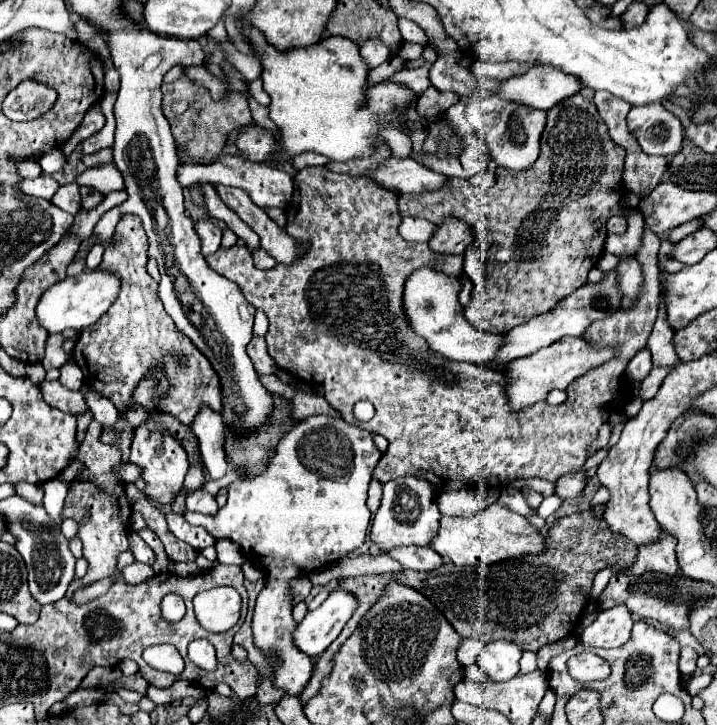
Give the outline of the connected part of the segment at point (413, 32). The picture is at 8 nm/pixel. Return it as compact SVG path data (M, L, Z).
M399 18L399 32L401 32L401 38L405 42L413 42L413 44L421 44L421 46L427 46L427 36L425 32L419 28L419 24L407 20L407 18Z

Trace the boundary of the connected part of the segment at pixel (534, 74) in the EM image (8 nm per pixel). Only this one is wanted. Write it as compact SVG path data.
M533 66L525 74L501 82L495 94L529 108L549 110L555 102L561 102L579 90L579 82L569 74L559 74L553 66Z

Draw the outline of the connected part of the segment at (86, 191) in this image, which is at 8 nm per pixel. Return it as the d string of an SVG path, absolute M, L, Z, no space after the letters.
M81 186L81 206L83 206L83 208L91 210L91 208L95 208L99 202L103 202L103 196L101 196L97 190L93 190L93 188L89 188L89 186Z

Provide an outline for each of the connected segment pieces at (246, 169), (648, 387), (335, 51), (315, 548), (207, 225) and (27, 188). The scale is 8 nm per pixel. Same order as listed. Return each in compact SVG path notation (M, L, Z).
M229 154L221 156L219 162L213 162L209 166L181 164L177 168L177 182L183 188L189 188L195 182L209 182L209 184L219 182L219 184L225 184L225 186L237 186L237 188L243 188L249 194L249 198L261 208L267 208L267 206L288 208L293 195L293 178L286 172L273 170L273 168L267 168L267 166L261 166L261 164L255 164L255 162L243 162L243 158L229 156Z
M653 368L651 374L649 374L649 376L641 382L641 386L639 386L639 398L641 398L641 400L653 398L653 396L657 394L663 378L665 378L669 372L671 372L669 368Z
M249 30L249 38L265 68L261 78L267 94L271 96L271 120L281 130L281 148L287 156L311 150L337 162L363 158L373 154L381 120L403 130L403 126L397 124L393 106L413 104L413 92L389 80L373 88L365 88L369 70L363 58L359 58L359 46L349 38L329 36L319 44L295 48L291 52L279 52L273 46L267 46L257 30Z
M325 414L309 416L297 422L277 444L275 456L271 458L267 470L245 482L233 482L227 490L229 500L215 516L205 516L197 512L185 510L185 520L193 526L203 526L213 538L229 538L237 542L249 562L263 568L267 572L267 586L261 590L253 614L253 636L255 646L263 652L275 650L281 658L279 668L275 670L275 686L283 688L291 696L299 696L305 684L311 678L311 658L299 654L291 644L291 630L295 628L295 620L291 616L291 590L289 580L301 574L307 574L327 562L335 562L339 558L349 556L359 550L365 542L371 512L365 504L367 488L371 482L371 472L377 466L381 452L375 448L373 438L367 430L345 422L343 418L333 418Z
M197 220L195 222L195 232L197 232L199 240L201 240L201 250L203 250L205 256L219 250L221 236L223 236L223 232L221 232L219 226L215 226L209 220Z
M39 176L33 180L19 182L19 190L23 190L23 194L35 196L35 198L45 198L45 200L51 200L53 194L57 192L57 188L59 188L59 184L51 176Z

